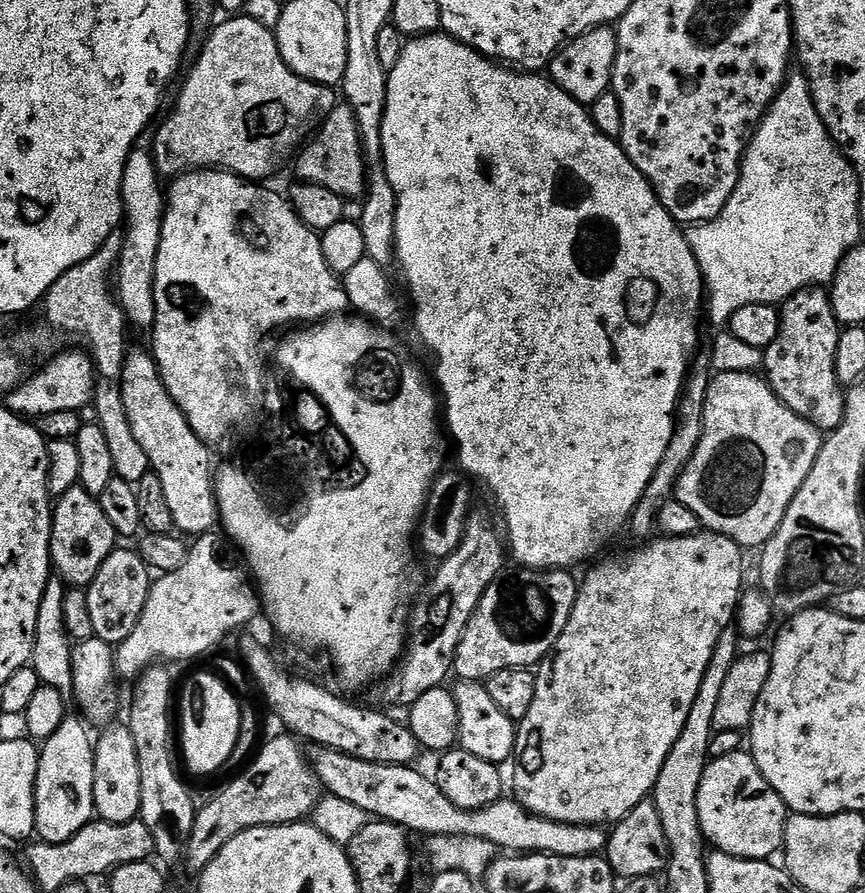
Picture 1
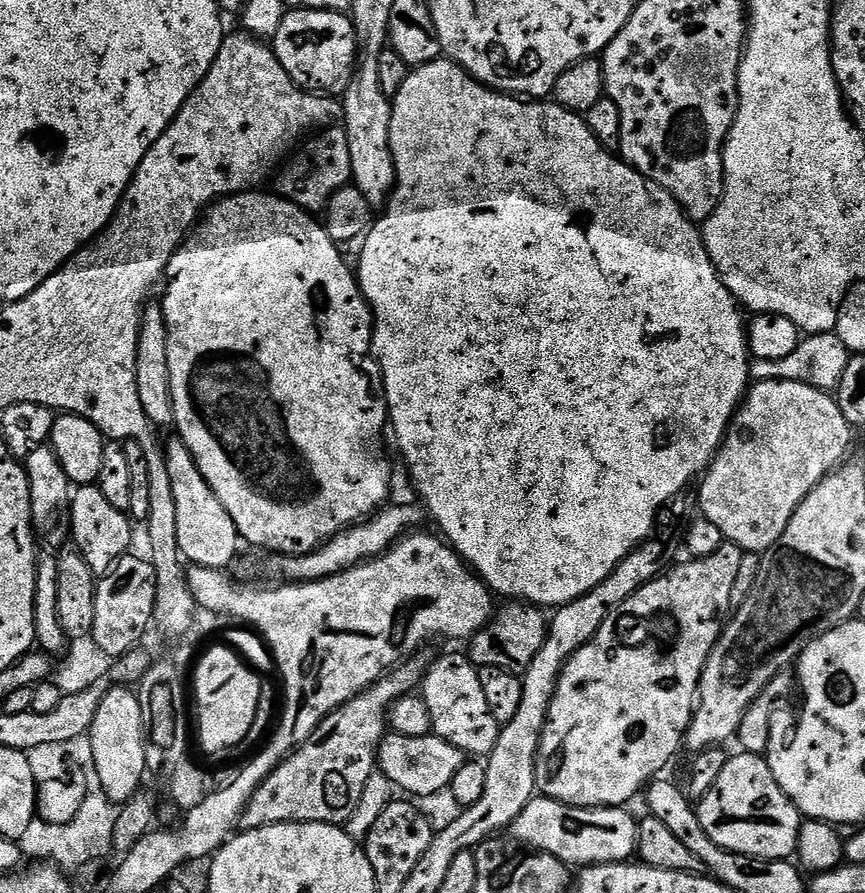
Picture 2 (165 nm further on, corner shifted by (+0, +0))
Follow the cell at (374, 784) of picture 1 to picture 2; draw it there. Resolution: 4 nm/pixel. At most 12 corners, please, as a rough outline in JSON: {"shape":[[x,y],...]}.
{"shape":[[537,795],[517,845],[567,866],[636,856],[627,807],[575,808]]}

